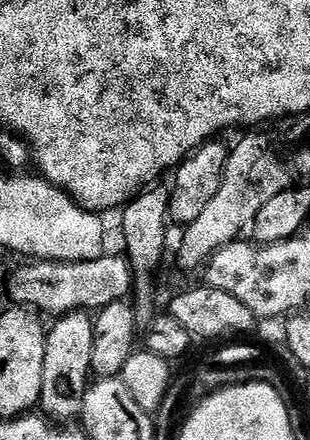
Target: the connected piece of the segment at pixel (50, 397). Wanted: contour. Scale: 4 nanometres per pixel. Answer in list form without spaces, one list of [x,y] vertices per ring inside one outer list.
[[[78,311],[58,316],[45,334],[43,355],[43,385],[40,412],[57,423],[69,423],[80,418],[82,397],[91,384],[91,343],[93,342],[93,317]]]

